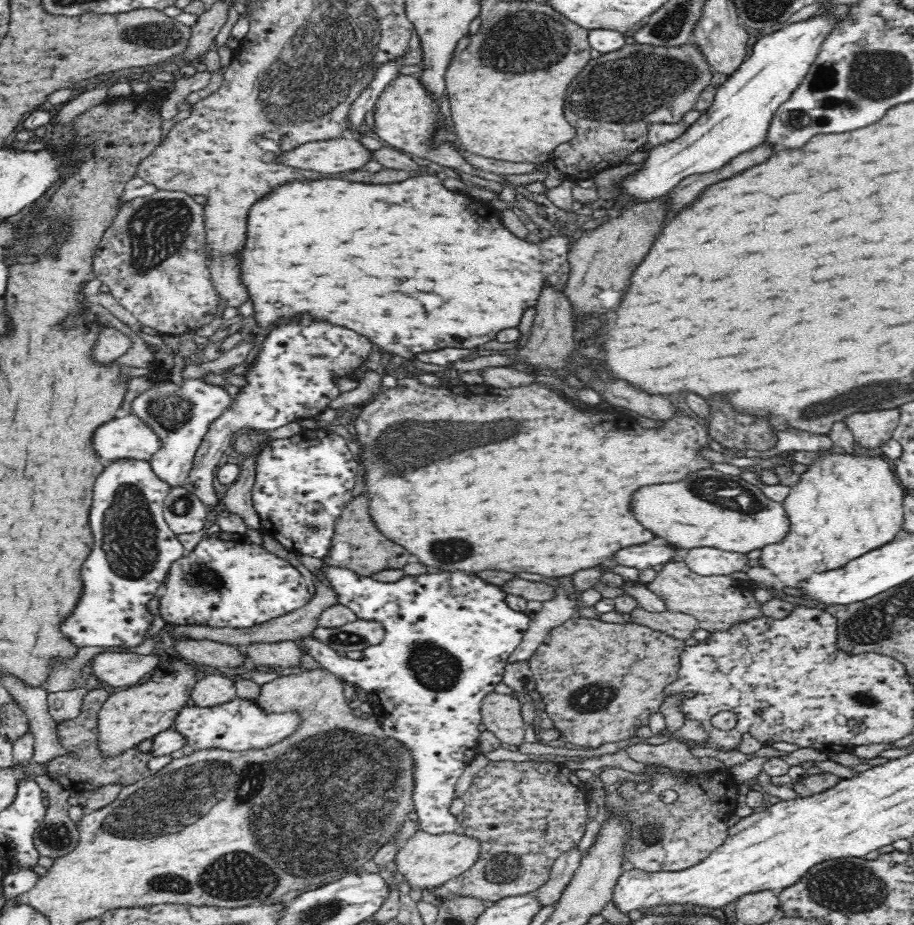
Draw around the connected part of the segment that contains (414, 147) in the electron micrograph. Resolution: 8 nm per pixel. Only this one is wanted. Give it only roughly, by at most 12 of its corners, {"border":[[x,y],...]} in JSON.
{"border":[[413,75],[378,96],[372,135],[466,174],[450,143],[430,145],[439,104]]}

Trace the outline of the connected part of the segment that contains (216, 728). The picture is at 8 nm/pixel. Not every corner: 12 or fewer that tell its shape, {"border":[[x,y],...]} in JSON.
{"border":[[236,697],[186,706],[172,727],[187,751],[266,748],[296,730],[298,713],[266,715]]}

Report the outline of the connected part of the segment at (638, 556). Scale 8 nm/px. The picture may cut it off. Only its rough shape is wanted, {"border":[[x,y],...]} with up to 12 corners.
{"border":[[662,542],[624,548],[612,560],[620,566],[659,569],[676,551]]}

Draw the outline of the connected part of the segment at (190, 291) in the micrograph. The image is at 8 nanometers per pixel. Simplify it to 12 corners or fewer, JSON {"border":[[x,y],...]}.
{"border":[[120,205],[93,276],[147,331],[209,325],[204,207]]}

